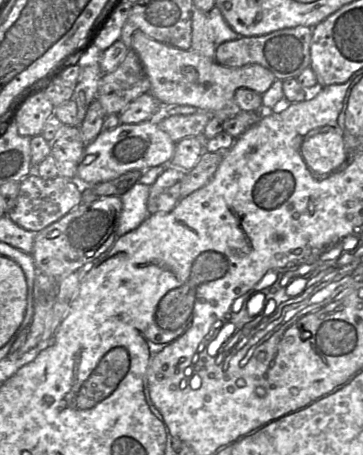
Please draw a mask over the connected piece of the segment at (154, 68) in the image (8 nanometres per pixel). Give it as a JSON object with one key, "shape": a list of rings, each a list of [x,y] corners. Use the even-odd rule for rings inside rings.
{"shape":[[[141,31],[132,35],[132,50],[140,58],[150,80],[150,93],[160,105],[193,106],[221,118],[233,118],[241,111],[235,102],[237,89],[247,88],[262,95],[276,80],[270,70],[259,64],[225,67],[192,49],[182,50],[156,41]]]}

